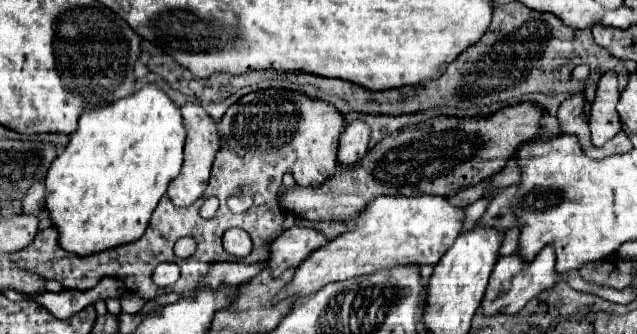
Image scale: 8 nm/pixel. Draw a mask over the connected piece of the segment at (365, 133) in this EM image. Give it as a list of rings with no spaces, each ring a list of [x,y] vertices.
[[[360,119],[352,121],[350,125],[346,125],[340,137],[338,161],[344,165],[358,163],[368,151],[368,141],[370,141],[370,127]]]

